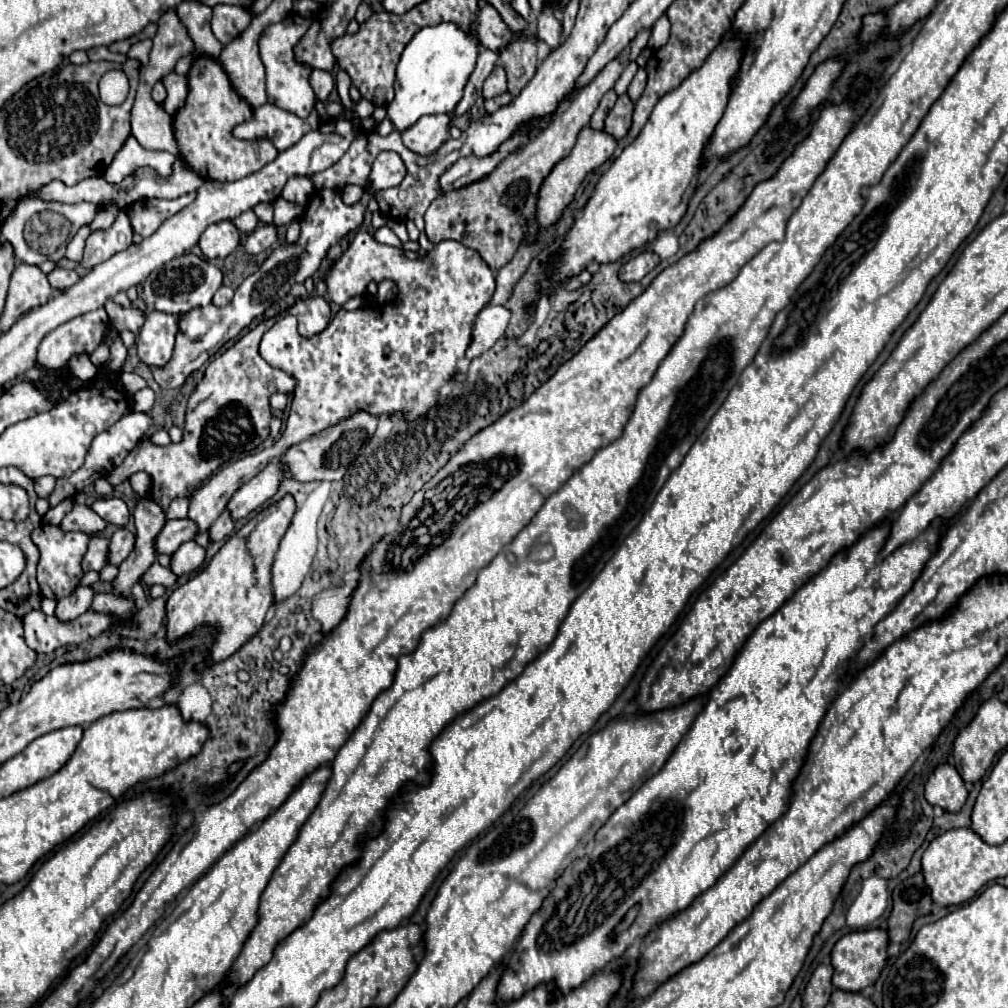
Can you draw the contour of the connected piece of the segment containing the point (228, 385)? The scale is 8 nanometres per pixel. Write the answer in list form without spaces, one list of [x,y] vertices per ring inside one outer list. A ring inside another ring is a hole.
[[[307,297],[299,299],[285,313],[263,321],[247,335],[243,335],[233,347],[229,347],[223,355],[215,357],[205,371],[203,381],[197,385],[187,405],[187,419],[183,429],[183,441],[171,443],[167,447],[159,447],[155,443],[147,443],[147,437],[127,455],[123,465],[119,465],[107,481],[111,485],[119,485],[129,479],[137,471],[147,471],[153,477],[153,499],[167,509],[175,497],[191,495],[207,477],[211,477],[219,467],[239,459],[243,453],[255,451],[269,437],[269,421],[271,407],[269,397],[275,391],[289,393],[295,391],[295,379],[285,371],[271,367],[259,355],[259,339],[285,315],[293,315],[299,321],[299,335],[311,337],[319,335],[323,327],[331,321],[331,307],[325,297]]]

